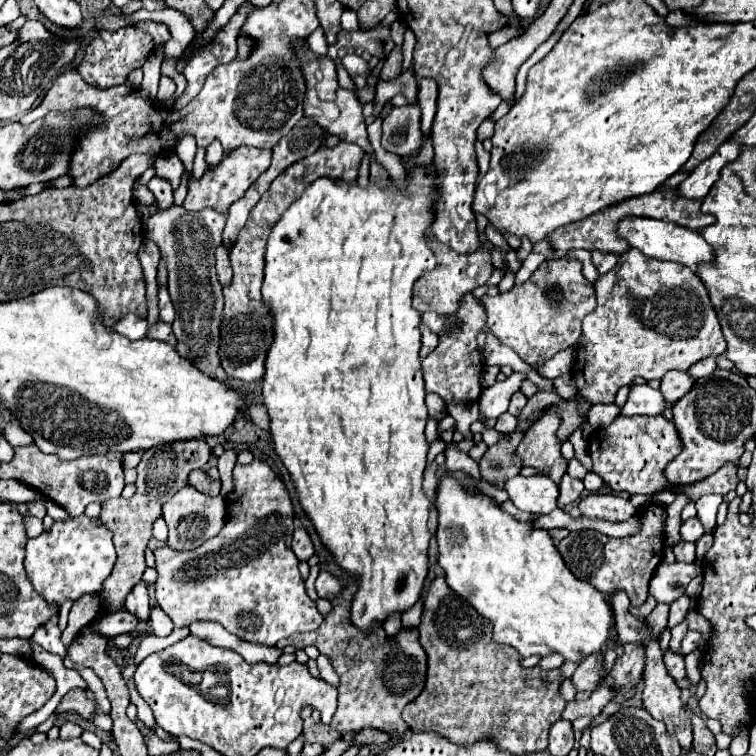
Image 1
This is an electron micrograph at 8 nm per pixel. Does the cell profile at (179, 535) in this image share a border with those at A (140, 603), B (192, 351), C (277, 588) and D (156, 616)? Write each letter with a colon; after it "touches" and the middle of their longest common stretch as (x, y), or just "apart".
A: apart
B: apart
C: touches (204, 541)
D: apart

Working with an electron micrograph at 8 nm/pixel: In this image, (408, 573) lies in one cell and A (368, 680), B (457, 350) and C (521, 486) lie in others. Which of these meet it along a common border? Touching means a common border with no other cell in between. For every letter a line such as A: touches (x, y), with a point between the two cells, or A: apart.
A: touches (349, 614)
B: touches (422, 376)
C: apart

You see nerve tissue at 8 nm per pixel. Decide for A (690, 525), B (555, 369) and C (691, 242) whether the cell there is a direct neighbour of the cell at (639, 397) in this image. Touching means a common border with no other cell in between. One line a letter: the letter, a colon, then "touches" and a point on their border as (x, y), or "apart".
A: apart
B: apart
C: apart

